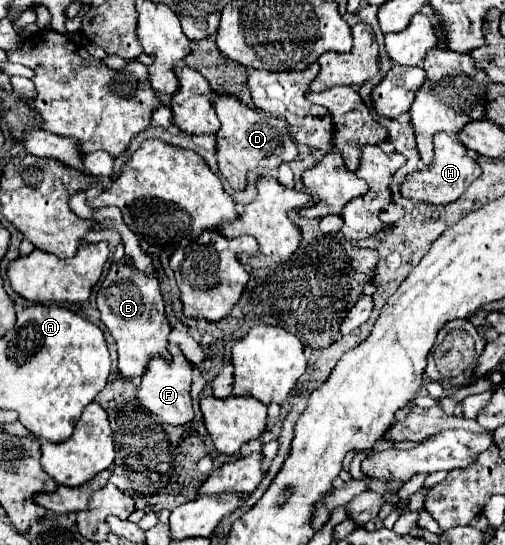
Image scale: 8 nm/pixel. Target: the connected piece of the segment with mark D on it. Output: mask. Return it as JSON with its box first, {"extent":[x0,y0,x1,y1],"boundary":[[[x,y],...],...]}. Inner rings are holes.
{"extent":[213,95,297,191],"boundary":[[[219,95],[213,101],[213,107],[221,121],[221,129],[215,133],[217,167],[233,189],[237,191],[245,189],[249,171],[273,169],[281,163],[291,163],[297,157],[297,147],[289,137],[289,129],[287,129],[289,125],[285,123],[285,119],[267,115],[263,111],[255,111],[233,95]]]}

